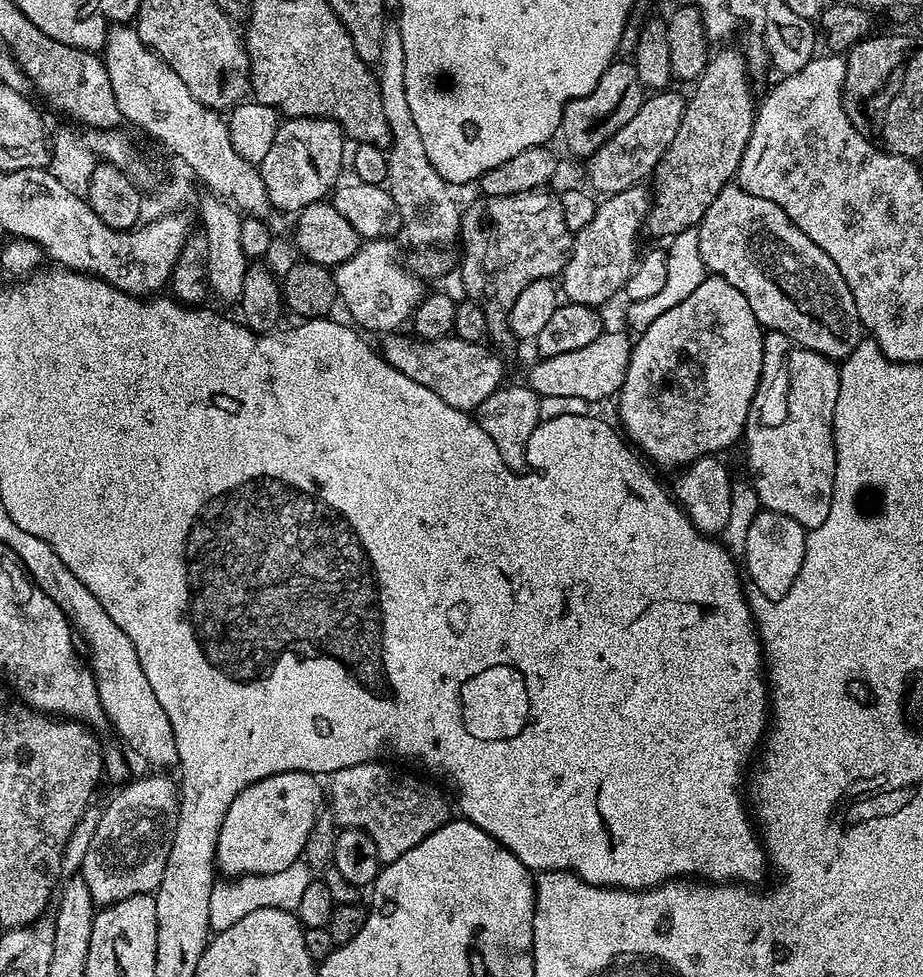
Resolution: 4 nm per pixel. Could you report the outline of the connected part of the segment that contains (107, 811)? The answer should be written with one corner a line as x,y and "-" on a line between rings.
168,776
132,778
117,792
120,793
109,804
103,805
101,822
78,871
96,906
155,893
162,882
164,859
170,854
172,832
176,828
178,784
173,777
172,780

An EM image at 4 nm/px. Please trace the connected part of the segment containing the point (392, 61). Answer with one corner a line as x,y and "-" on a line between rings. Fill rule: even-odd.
385,27
382,34
382,54
378,65
378,79
382,94
382,110
386,110
386,124
392,135
386,155
388,169
384,184
397,204
401,215
402,236
412,246
438,246
460,231
460,219
465,210
482,199
479,183
451,184
434,170
426,150
422,146
422,134
410,114
410,102
406,102
406,50
402,50
402,34
399,27

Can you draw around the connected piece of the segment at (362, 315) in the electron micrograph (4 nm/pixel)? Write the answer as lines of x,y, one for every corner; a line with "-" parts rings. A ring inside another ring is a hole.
365,239
349,260
334,268
336,291
342,301
342,308
344,304
345,310
352,315
351,323
365,333
387,334
397,331
401,327
400,323
415,313
426,295
421,277
405,265
405,269
400,265
400,256
392,244
391,239

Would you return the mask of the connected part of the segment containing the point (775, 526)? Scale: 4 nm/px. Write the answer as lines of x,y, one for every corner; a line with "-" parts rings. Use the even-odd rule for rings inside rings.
767,510
757,513
743,529
743,567
747,579
748,576
752,579
751,587
757,588
762,596
777,600
786,594
786,590
790,590
790,586
794,586
794,578
798,578
798,570
802,570
802,558
806,554
806,529
794,522
794,518
786,518
786,514

